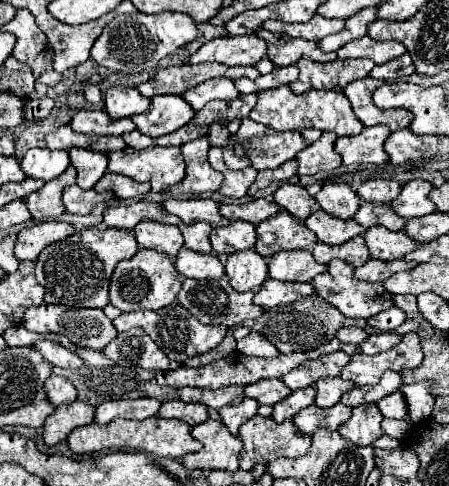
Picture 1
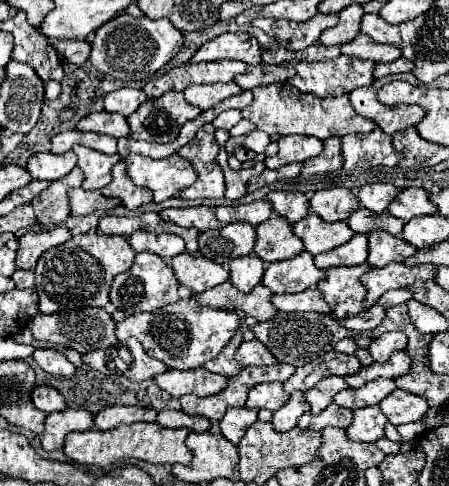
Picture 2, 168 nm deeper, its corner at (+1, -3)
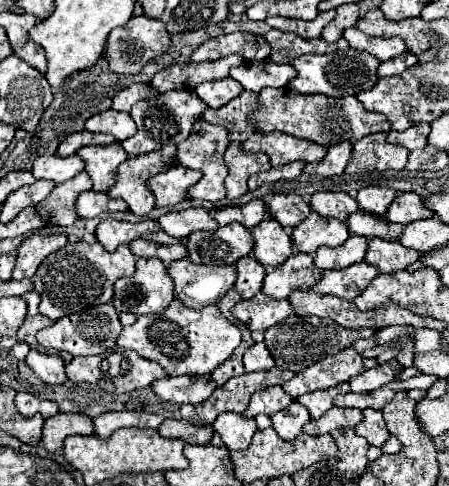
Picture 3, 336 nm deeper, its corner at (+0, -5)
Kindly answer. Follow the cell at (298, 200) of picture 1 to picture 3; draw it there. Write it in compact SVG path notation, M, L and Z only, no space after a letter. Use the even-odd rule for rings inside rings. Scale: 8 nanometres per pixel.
M267 194L267 196L263 196L263 202L265 202L267 210L271 212L271 216L283 228L297 226L311 212L309 204L303 202L303 198L297 194Z

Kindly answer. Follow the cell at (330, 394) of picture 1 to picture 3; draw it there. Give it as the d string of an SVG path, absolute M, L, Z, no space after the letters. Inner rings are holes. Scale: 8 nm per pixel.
M343 382L343 384L337 384L333 388L327 388L327 390L315 390L315 392L309 392L309 394L303 394L297 398L299 404L307 406L311 418L321 418L331 406L333 406L333 400L337 394L347 394L349 392L349 384Z

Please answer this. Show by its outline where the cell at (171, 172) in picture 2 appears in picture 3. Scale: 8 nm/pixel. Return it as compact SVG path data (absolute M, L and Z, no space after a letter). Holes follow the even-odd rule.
M173 166L167 172L161 172L149 178L149 188L157 198L157 206L175 206L187 198L187 190L199 182L201 174L197 170L189 170L185 166Z

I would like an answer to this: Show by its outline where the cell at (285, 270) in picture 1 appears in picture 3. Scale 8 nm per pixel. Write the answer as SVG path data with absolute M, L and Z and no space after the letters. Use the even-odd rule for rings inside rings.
M293 254L283 266L277 266L267 272L263 294L271 298L287 298L295 290L311 290L315 282L319 282L321 270L313 264L309 254Z

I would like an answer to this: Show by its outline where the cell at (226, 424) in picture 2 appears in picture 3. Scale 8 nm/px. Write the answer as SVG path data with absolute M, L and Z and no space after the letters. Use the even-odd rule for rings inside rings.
M229 412L217 416L217 420L211 426L221 436L223 444L229 450L245 450L251 444L253 434L257 432L253 418L245 418L241 414L229 414Z

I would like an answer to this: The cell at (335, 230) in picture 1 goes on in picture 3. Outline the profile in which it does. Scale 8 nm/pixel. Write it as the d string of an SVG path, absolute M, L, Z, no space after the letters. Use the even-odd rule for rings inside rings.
M311 212L291 232L295 250L305 254L313 254L319 246L341 246L347 238L349 230L345 222L339 222L335 218L323 218L317 212Z

